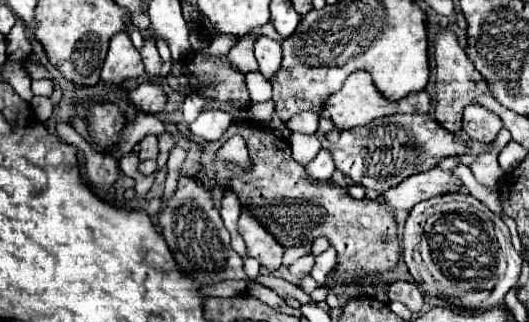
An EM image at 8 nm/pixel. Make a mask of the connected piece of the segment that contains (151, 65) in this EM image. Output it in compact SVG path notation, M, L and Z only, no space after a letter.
M149 35L145 37L143 49L141 49L141 57L143 57L143 63L145 63L147 75L151 75L153 81L161 81L161 77L157 75L157 71L161 69L161 57L157 53L157 47L155 47L153 37L149 37Z

